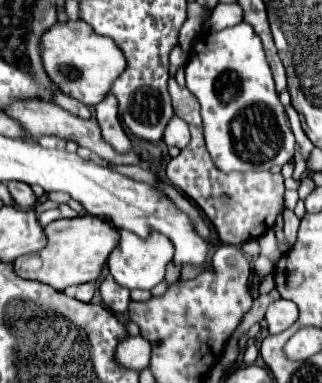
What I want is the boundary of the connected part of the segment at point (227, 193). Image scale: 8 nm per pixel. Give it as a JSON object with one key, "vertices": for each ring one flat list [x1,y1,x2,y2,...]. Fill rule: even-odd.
{"vertices":[[174,76,168,80,168,90,172,96,174,112,178,118,186,120,192,132,190,144,180,152,180,156,172,158,166,166,166,176,168,180,182,190,188,198,192,198,208,216,208,220,216,226,218,238,224,244,232,246,242,246,248,240,260,238,264,232,274,228,274,222,278,214,284,210,284,178,282,174,272,174,272,172,220,172,204,142,204,132,202,132,202,116,200,116,200,104,196,96,180,86]]}

